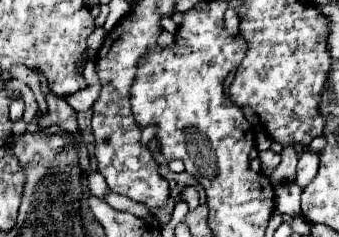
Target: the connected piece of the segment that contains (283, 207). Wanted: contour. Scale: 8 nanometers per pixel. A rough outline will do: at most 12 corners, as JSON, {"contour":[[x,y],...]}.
{"contour":[[297,185],[275,189],[275,207],[291,217],[301,215]]}

